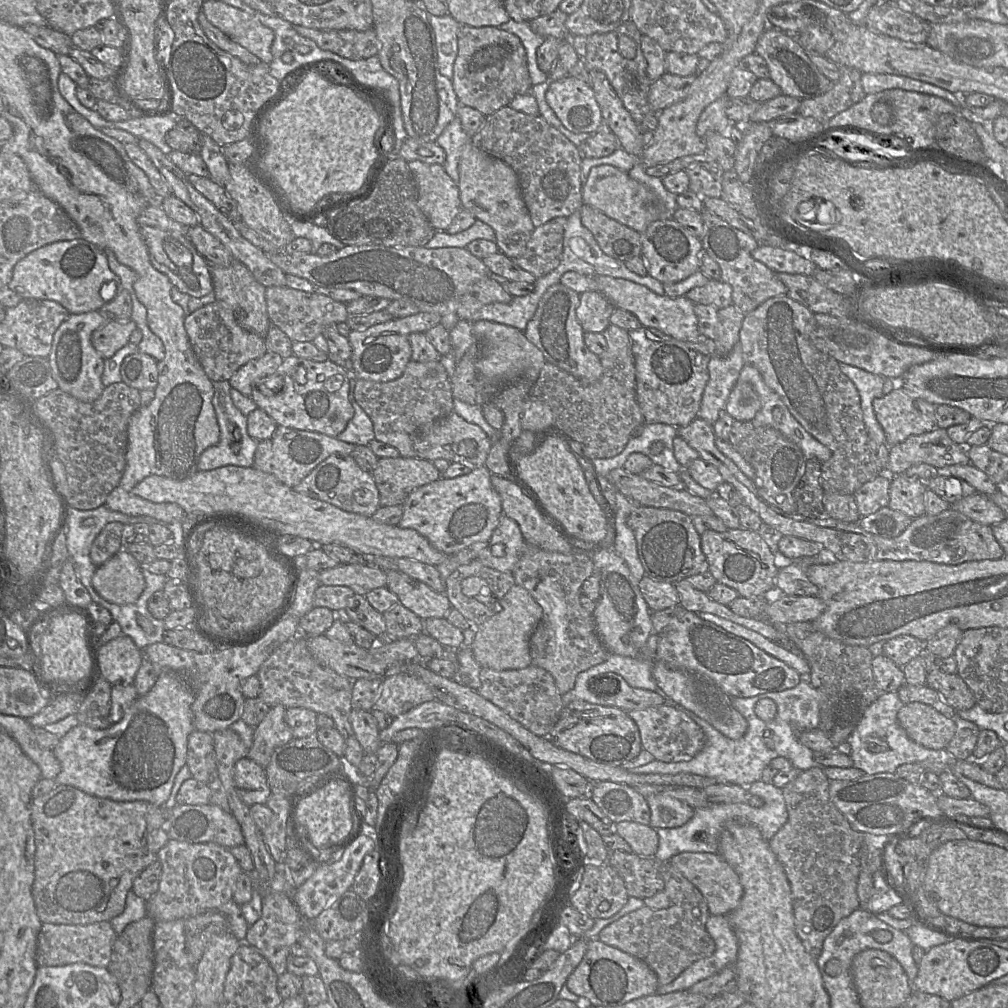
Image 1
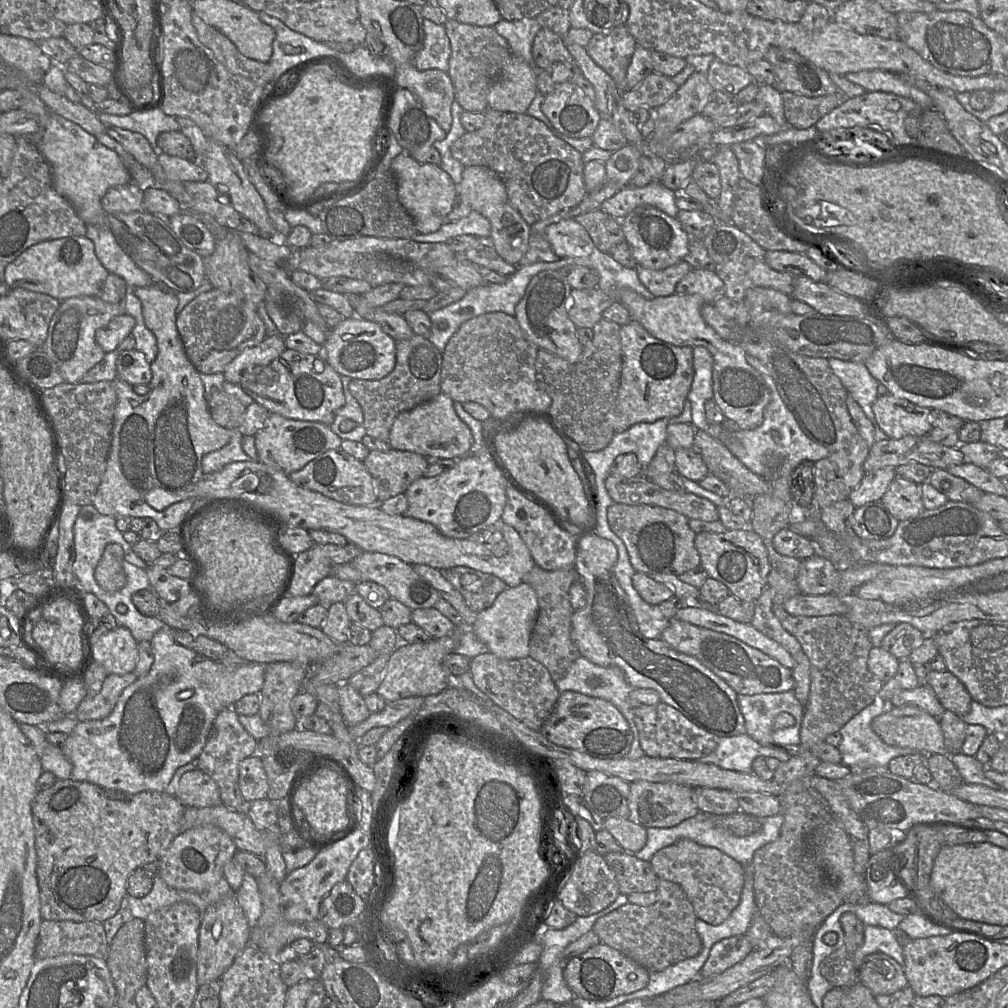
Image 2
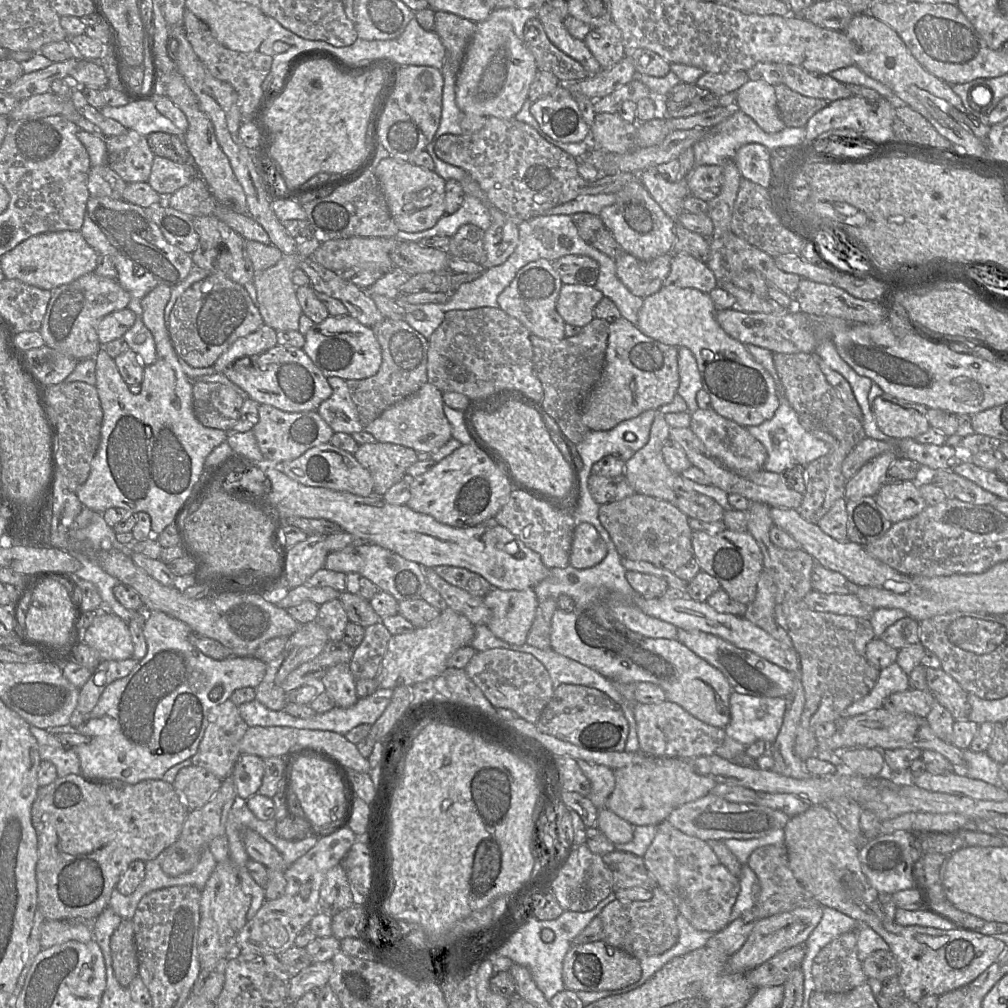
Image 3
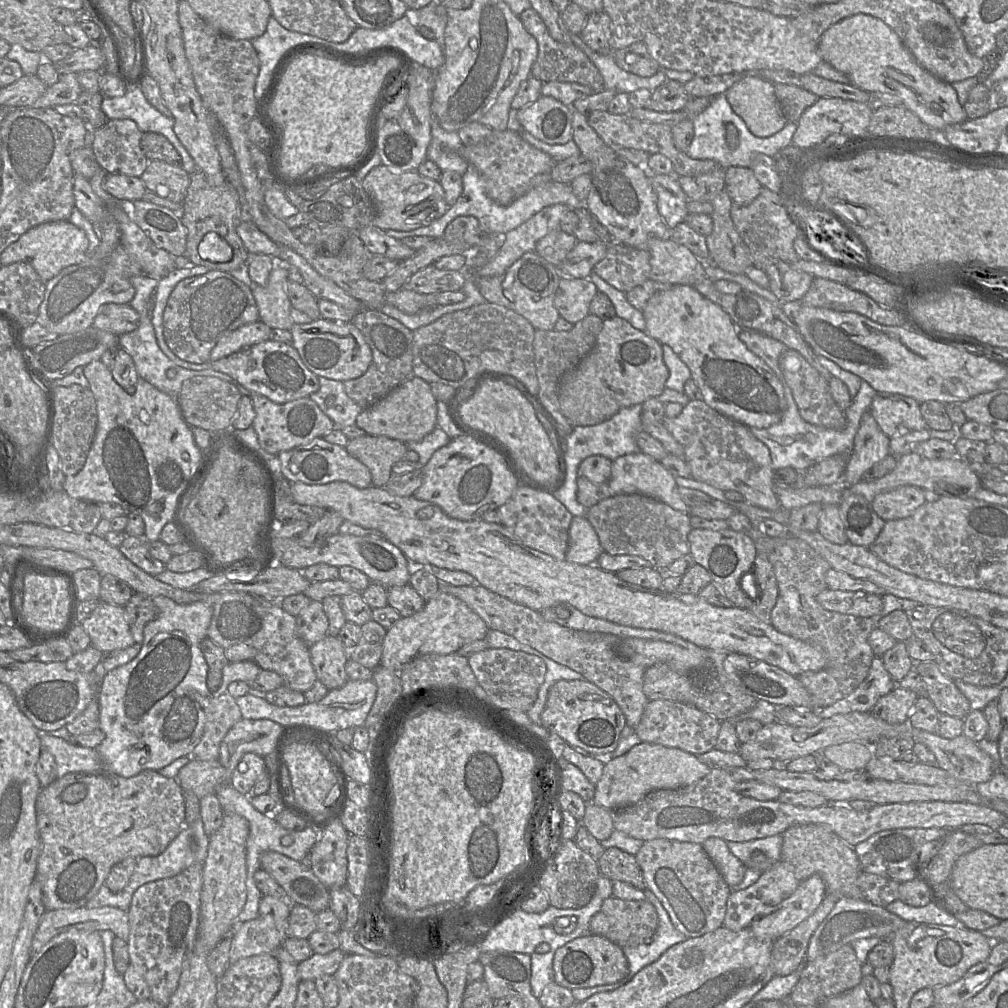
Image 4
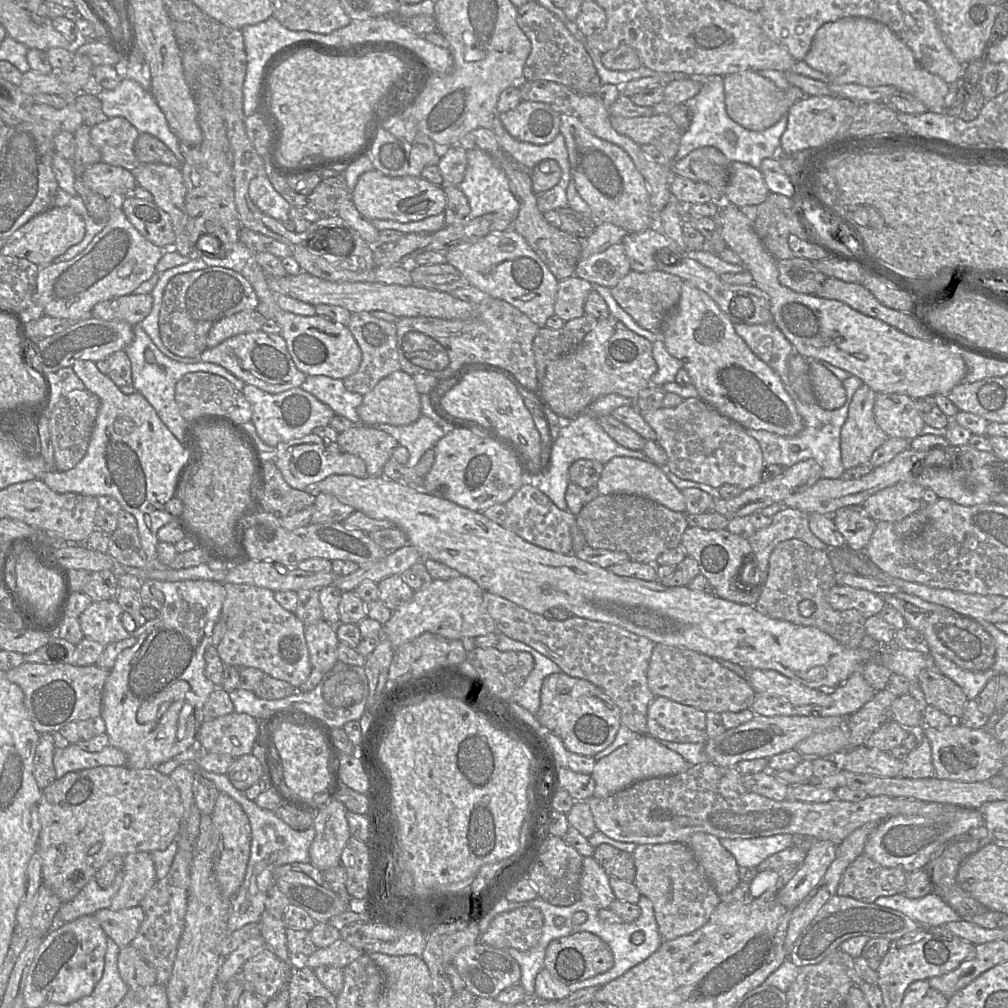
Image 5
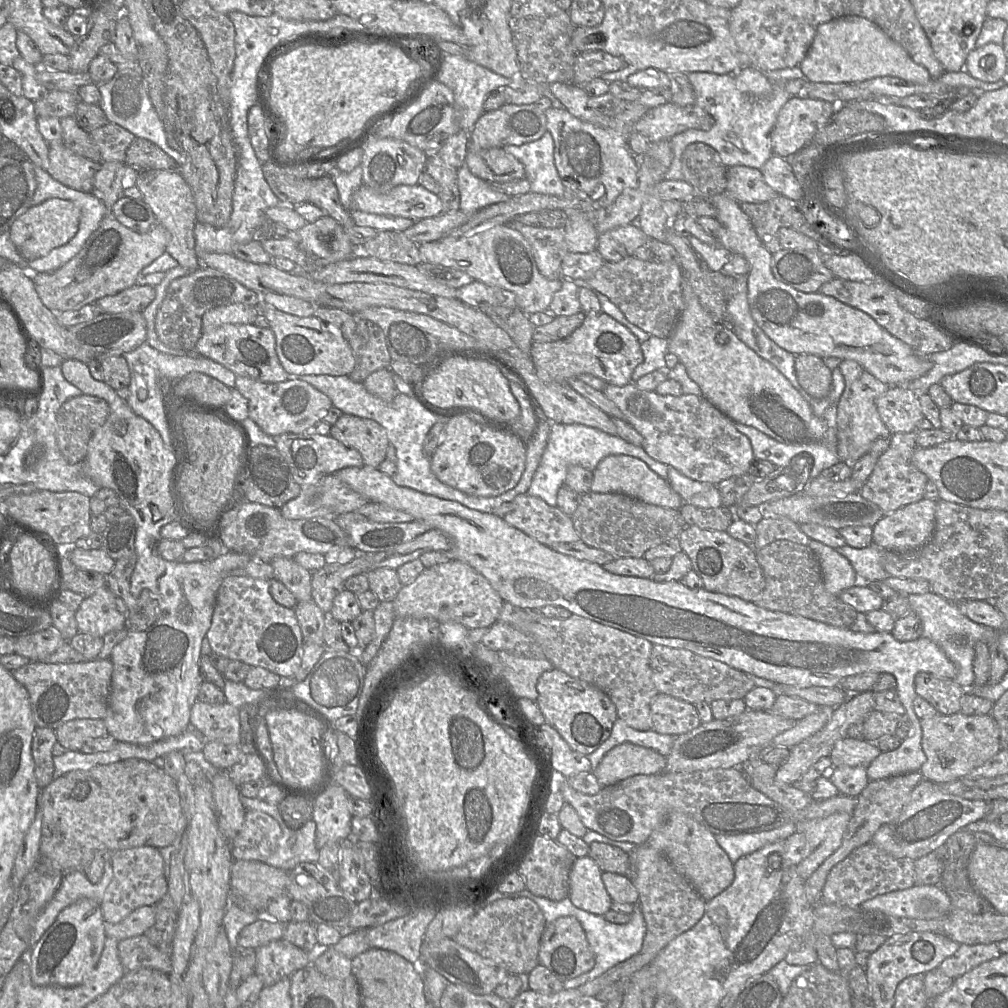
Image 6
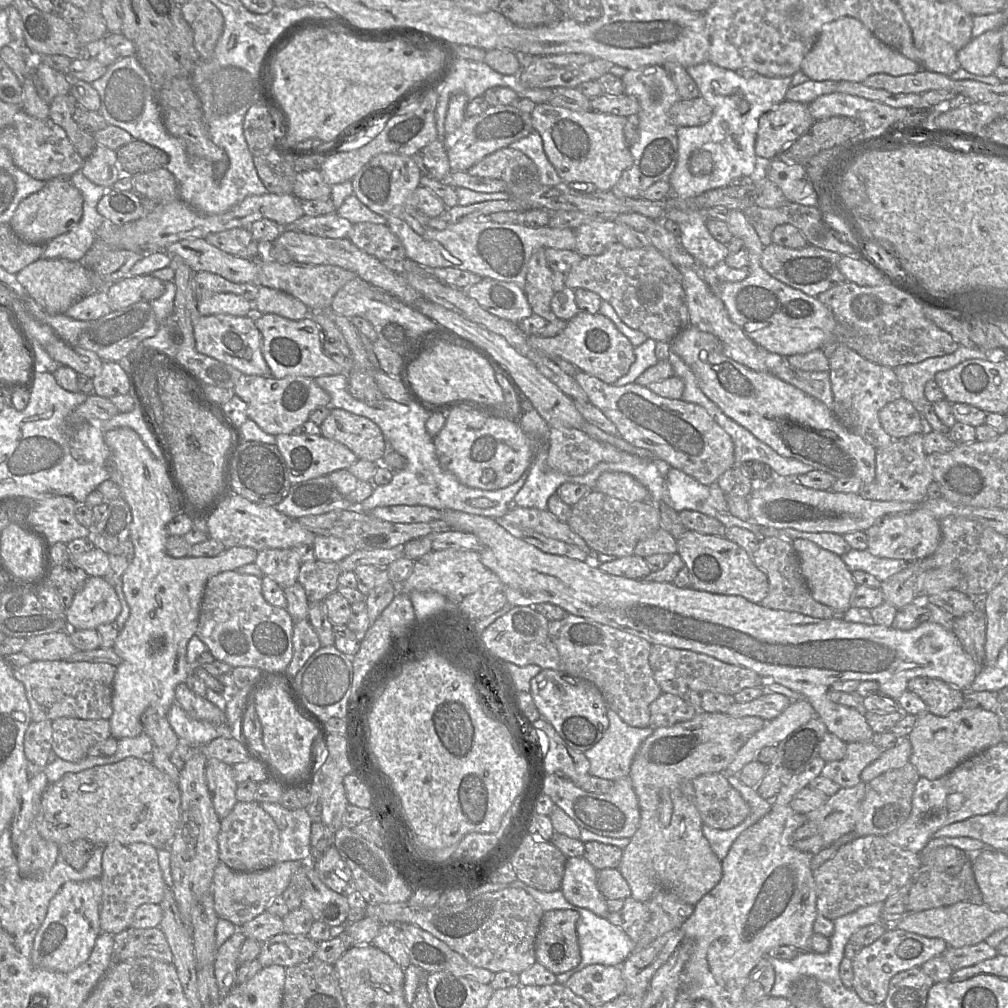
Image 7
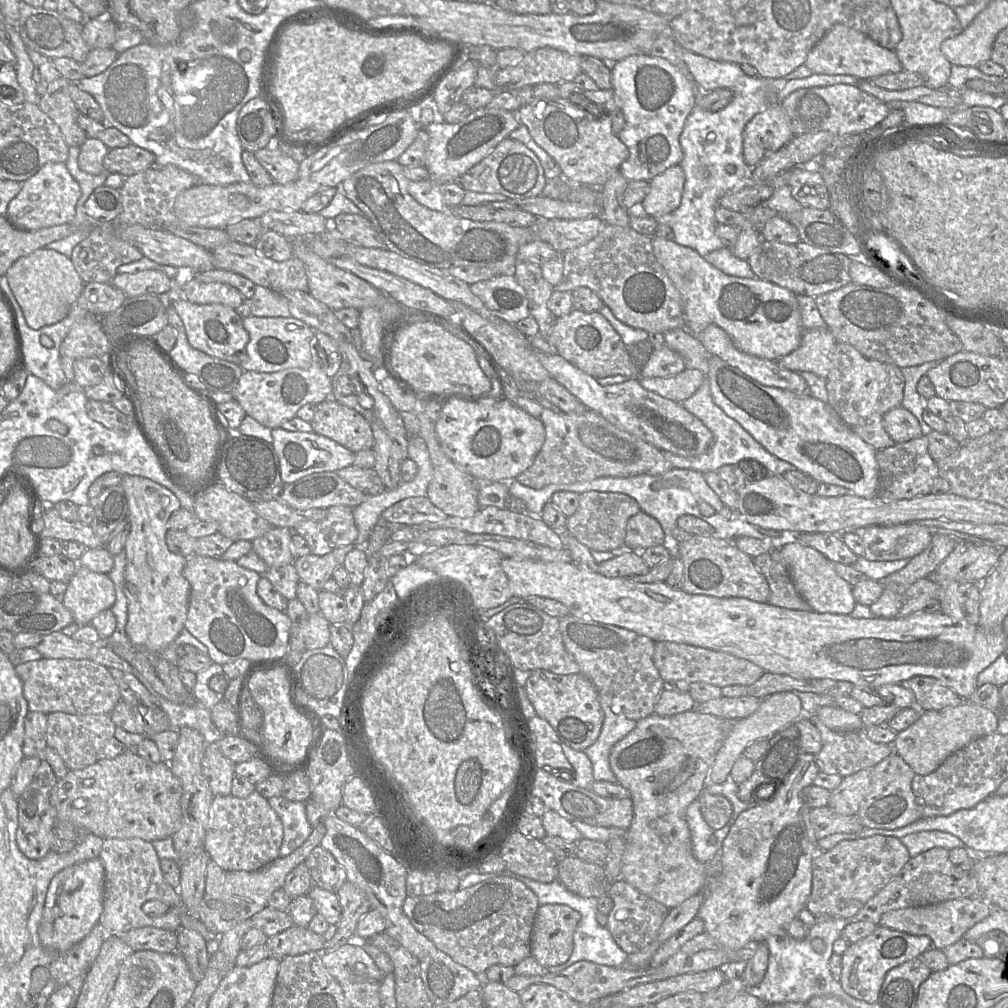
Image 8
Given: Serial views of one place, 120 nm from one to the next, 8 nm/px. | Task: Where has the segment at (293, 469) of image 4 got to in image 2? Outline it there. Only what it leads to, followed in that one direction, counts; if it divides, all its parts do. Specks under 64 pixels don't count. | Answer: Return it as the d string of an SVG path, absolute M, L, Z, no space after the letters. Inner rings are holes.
M341 448L327 450L288 477L297 486L319 492L344 504L357 506L378 504L375 482L367 468L363 462Z

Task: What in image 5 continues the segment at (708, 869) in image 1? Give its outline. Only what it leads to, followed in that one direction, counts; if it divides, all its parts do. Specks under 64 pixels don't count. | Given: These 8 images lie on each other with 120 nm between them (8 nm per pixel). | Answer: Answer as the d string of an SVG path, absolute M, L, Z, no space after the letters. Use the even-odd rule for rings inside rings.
M685 843L639 844L632 855L636 867L634 884L652 902L663 941L690 934L708 922L720 897Z

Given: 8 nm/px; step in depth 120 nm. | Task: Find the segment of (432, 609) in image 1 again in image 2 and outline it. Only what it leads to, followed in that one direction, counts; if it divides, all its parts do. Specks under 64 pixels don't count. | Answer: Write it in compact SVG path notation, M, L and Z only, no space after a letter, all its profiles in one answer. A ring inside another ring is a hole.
M362 552L351 561L351 565L360 573L363 581L372 581L383 586L390 598L396 599L411 611L433 608L441 598L440 594L425 579L415 572L413 566L395 556L377 552Z

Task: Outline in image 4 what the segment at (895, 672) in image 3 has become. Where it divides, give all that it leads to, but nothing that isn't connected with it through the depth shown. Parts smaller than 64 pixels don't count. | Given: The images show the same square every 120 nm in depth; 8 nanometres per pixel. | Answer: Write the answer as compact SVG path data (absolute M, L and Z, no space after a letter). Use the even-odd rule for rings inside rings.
M874 657L865 680L848 696L817 713L824 719L849 712L870 712L877 701L897 687L897 682L885 669L881 658Z

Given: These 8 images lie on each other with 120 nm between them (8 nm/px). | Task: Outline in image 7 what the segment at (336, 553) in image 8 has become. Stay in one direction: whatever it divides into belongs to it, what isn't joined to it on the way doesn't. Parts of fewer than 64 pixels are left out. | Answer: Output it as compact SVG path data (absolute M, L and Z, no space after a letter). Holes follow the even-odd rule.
M314 560L301 563L298 582L303 586L309 602L322 602L324 598L337 590L339 586L338 576L341 571L339 563Z

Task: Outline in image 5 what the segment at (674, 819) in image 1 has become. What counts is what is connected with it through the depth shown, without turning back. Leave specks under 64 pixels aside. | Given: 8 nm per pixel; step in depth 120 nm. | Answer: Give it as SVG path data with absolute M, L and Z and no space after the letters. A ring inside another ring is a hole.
M640 735L596 761L591 774L595 781L594 796L606 798L635 782L679 774L687 771L690 766L680 754L665 747L654 737Z

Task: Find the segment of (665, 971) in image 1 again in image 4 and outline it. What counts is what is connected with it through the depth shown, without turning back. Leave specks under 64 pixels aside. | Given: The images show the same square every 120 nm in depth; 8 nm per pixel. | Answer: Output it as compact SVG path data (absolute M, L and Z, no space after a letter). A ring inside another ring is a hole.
M611 896L604 900L601 910L610 920L610 929L605 936L620 947L634 947L640 944L649 944L658 928L659 920L655 907L645 900L623 900Z

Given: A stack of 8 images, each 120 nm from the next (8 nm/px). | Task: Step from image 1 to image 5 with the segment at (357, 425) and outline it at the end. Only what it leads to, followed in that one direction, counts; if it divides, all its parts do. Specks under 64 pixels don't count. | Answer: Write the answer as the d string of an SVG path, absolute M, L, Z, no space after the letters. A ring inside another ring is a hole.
M309 375L301 387L328 405L336 415L346 417L355 425L365 425L357 414L357 408L362 403L363 396L347 390L342 379Z

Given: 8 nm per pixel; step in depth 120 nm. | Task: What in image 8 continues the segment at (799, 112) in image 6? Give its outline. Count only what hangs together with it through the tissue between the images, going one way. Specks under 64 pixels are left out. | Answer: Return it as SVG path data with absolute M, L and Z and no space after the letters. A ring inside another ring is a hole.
M780 103L756 114L743 131L743 158L754 168L794 137L790 121Z

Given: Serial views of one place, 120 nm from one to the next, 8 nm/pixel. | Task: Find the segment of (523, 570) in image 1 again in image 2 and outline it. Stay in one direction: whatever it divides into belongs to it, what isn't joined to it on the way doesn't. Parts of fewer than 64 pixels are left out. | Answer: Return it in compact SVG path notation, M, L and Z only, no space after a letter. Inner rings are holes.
M537 565L524 576L536 592L538 614L529 640L529 656L545 666L553 681L562 678L581 654L571 639L571 618L575 612L569 600L570 587L579 579L574 568L546 571Z

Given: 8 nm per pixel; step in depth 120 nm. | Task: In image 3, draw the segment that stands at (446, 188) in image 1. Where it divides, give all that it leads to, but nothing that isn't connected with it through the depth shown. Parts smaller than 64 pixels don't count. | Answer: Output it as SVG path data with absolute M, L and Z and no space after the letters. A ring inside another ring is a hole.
M392 157L381 160L375 169L387 205L399 230L416 233L430 229L445 215L445 183L435 171Z

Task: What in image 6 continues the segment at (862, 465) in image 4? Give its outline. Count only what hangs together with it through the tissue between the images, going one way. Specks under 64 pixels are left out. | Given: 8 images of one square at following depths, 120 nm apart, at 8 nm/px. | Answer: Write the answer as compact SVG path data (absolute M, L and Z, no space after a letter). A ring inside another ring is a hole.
M842 360L838 368L844 377L845 388L837 408L837 455L841 462L854 463L869 453L875 441L891 436L881 421L876 407L876 400L890 387L854 360Z

